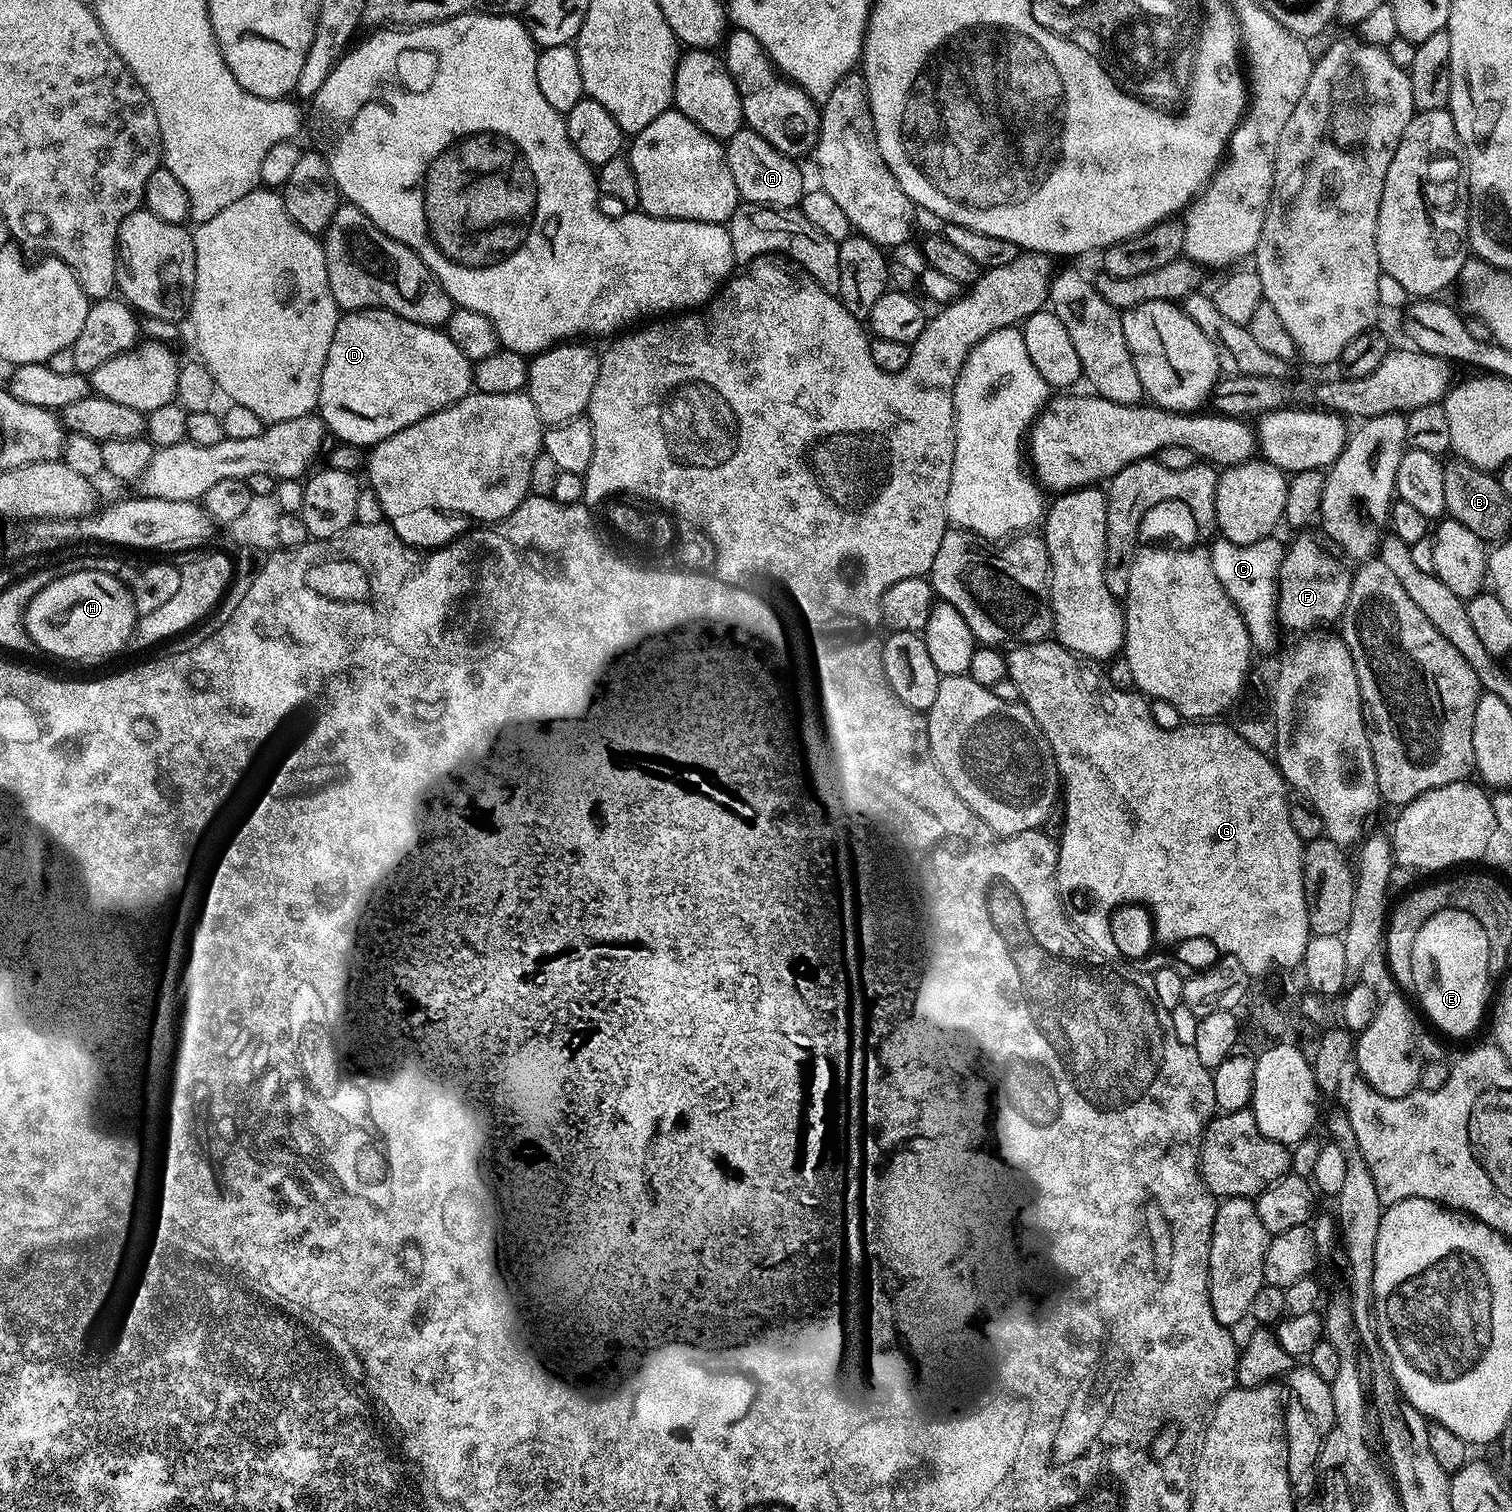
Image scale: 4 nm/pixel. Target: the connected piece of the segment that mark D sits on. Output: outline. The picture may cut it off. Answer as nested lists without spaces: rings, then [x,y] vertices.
[[[360,308],[357,312],[345,311],[334,330],[334,338],[330,342],[330,354],[326,354],[326,366],[322,366],[322,382],[318,390],[318,415],[323,420],[325,429],[331,435],[333,432],[337,436],[335,438],[337,441],[357,446],[375,446],[386,438],[398,434],[398,430],[406,430],[406,426],[414,426],[414,422],[422,422],[422,418],[458,402],[473,391],[473,367],[473,361],[468,360],[466,354],[462,354],[462,350],[454,346],[454,342],[450,342],[447,331],[440,328],[427,328],[418,322],[410,322],[398,314],[388,312],[385,308]]]

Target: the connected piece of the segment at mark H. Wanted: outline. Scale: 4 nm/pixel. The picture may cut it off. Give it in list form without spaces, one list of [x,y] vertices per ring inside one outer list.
[[[82,570],[80,573],[68,573],[33,596],[25,613],[26,629],[33,645],[42,651],[57,656],[60,660],[92,660],[95,656],[112,656],[125,647],[136,631],[138,613],[132,600],[132,592],[119,575],[98,570]]]

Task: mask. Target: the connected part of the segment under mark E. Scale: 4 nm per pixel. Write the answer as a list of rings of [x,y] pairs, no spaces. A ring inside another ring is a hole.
[[[1443,908],[1442,911],[1436,912],[1425,922],[1418,930],[1418,938],[1414,938],[1414,950],[1412,951],[1412,965],[1414,966],[1414,982],[1412,988],[1416,996],[1420,999],[1420,1004],[1424,1007],[1424,1012],[1445,1032],[1448,1036],[1468,1036],[1480,1024],[1480,1019],[1485,1019],[1486,1009],[1490,1004],[1490,996],[1488,1000],[1488,980],[1490,981],[1490,969],[1488,959],[1490,958],[1490,942],[1486,938],[1486,930],[1482,930],[1482,922],[1478,922],[1478,918],[1474,918],[1469,912],[1463,912],[1457,908]]]

